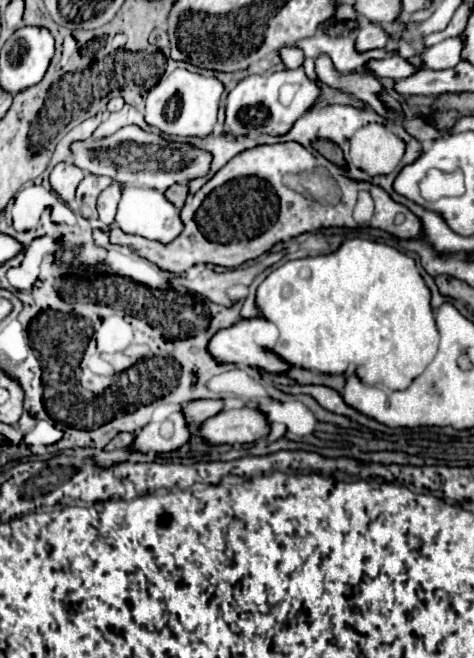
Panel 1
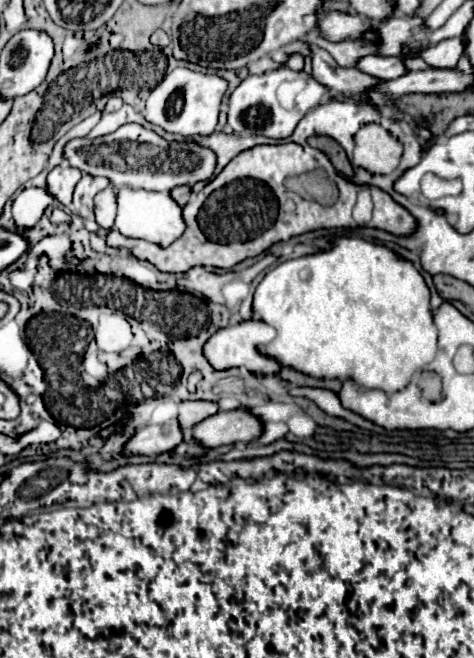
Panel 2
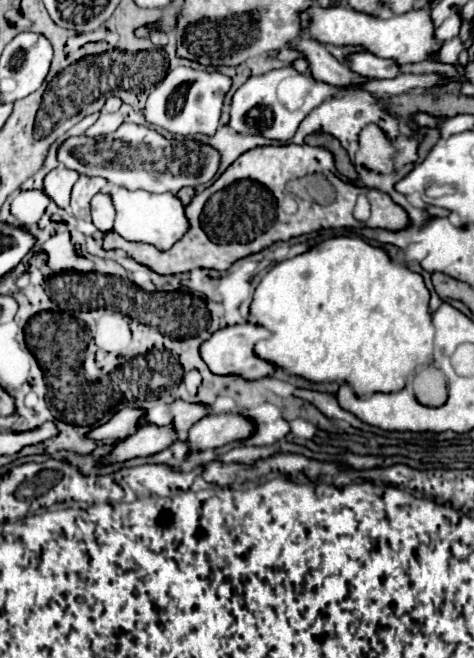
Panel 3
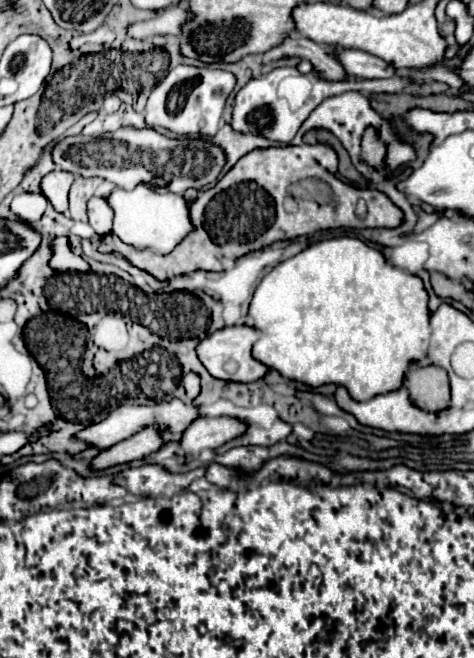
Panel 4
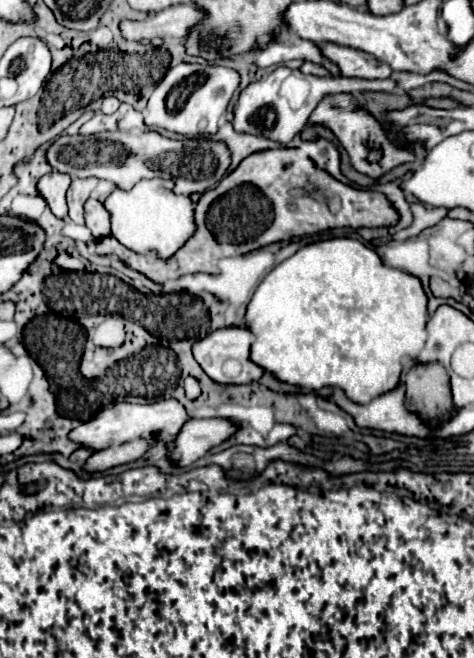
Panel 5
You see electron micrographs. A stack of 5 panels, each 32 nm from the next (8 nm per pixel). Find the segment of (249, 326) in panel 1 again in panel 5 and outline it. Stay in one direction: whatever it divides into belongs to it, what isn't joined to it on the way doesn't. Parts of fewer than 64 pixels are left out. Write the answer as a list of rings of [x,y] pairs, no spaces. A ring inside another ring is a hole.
[[[220,328],[210,332],[206,338],[194,342],[192,354],[194,360],[200,364],[200,368],[216,384],[250,384],[264,374],[262,368],[256,368],[256,364],[248,360],[250,346],[252,346],[252,332],[248,332],[246,328]]]

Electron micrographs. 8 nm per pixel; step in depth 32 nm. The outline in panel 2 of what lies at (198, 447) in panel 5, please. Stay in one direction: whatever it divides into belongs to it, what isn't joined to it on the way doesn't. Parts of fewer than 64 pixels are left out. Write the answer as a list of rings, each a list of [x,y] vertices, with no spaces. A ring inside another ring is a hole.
[[[248,410],[218,412],[194,426],[192,438],[204,448],[218,448],[224,444],[252,442],[262,434],[262,424]]]

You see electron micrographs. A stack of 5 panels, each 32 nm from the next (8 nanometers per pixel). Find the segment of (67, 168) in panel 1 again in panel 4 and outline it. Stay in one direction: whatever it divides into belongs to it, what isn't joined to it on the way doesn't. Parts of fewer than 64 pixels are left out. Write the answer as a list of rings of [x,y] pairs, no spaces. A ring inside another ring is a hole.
[[[58,168],[46,174],[40,182],[40,190],[52,208],[60,214],[68,212],[68,188],[72,186],[74,176],[70,172],[60,172]]]

